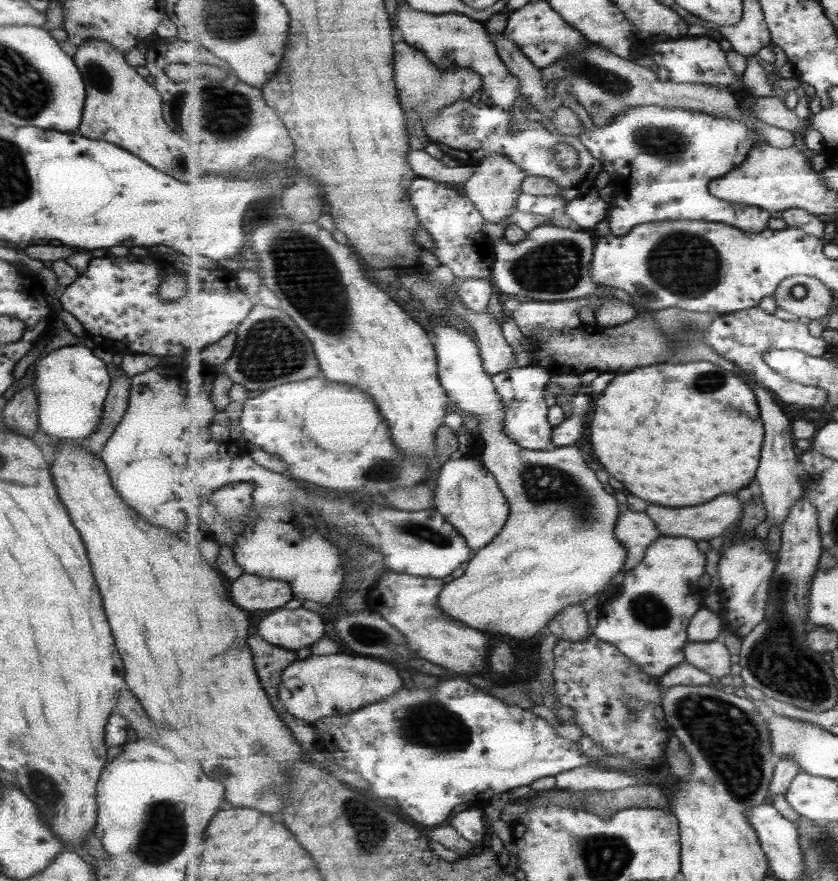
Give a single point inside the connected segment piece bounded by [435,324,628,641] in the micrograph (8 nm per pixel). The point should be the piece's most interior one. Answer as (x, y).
(558, 548)

